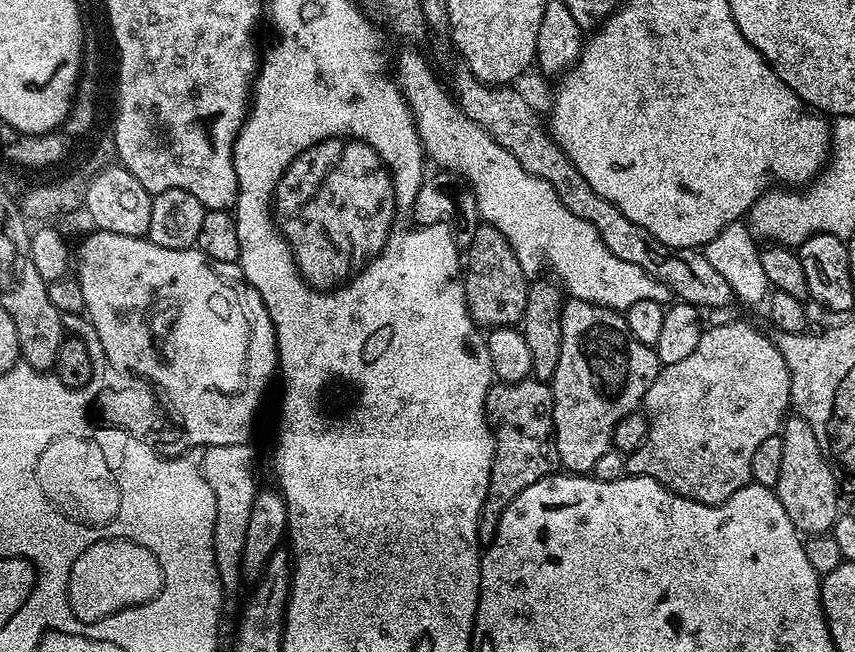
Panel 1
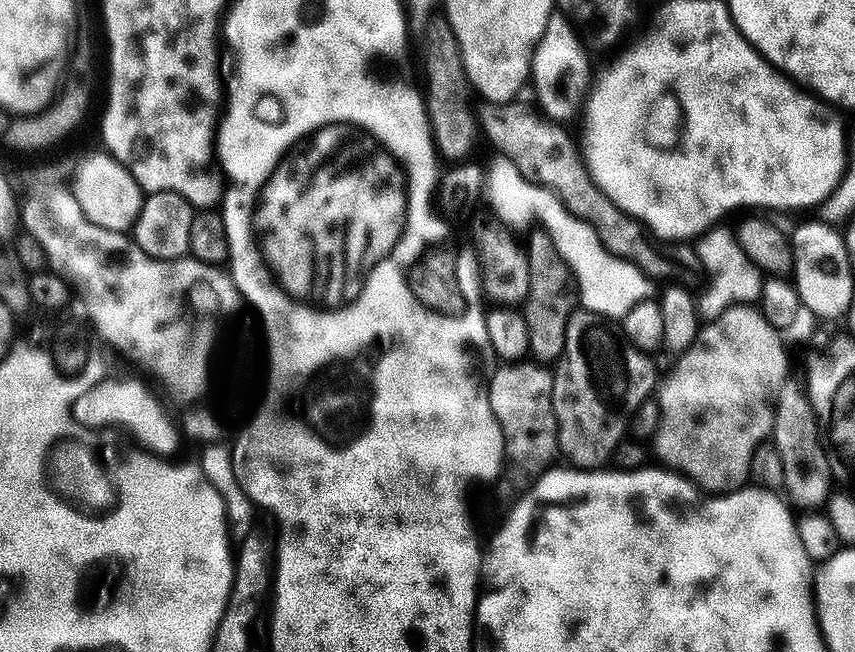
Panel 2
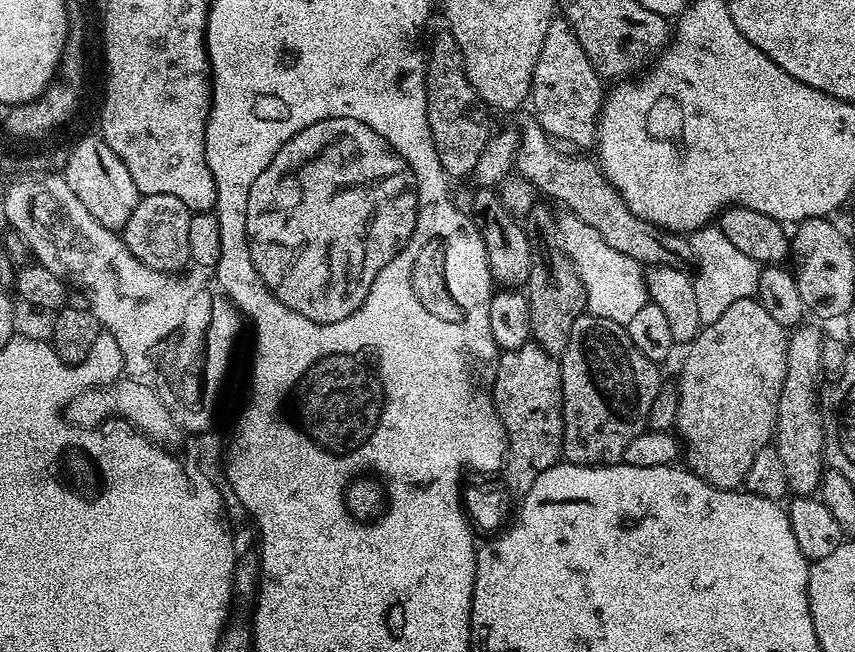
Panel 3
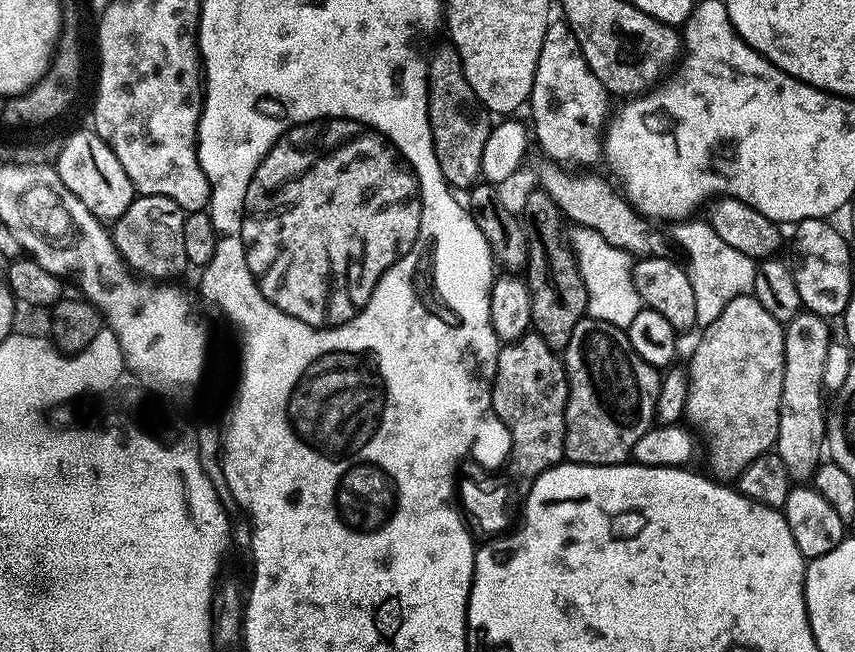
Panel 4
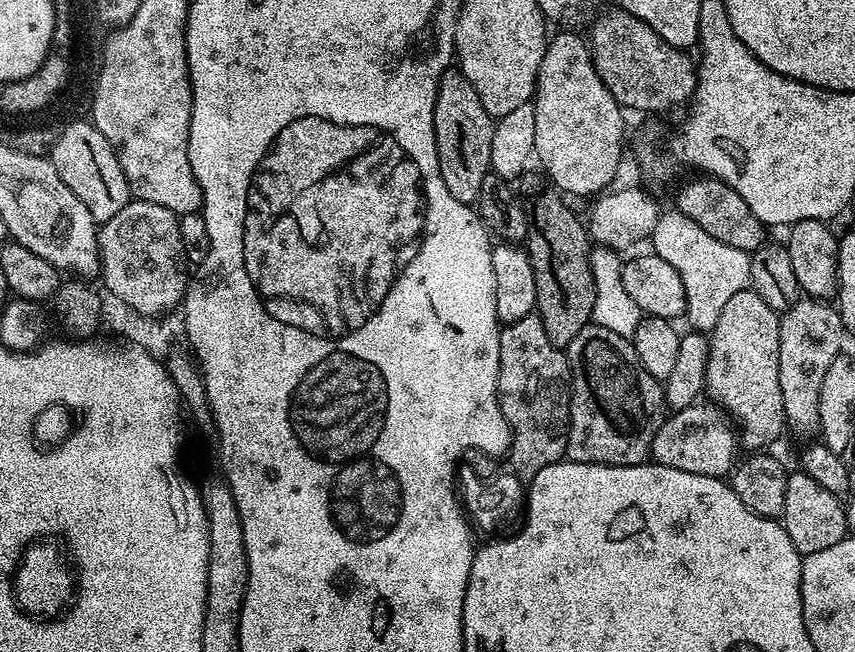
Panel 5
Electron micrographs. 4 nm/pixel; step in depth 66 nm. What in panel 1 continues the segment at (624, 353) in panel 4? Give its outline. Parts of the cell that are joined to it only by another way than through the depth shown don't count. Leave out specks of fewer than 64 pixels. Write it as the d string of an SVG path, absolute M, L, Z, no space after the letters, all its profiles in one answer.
M575 298L565 303L562 310L562 355L558 358L558 370L554 370L550 387L554 402L556 449L561 465L569 473L588 474L593 471L598 458L612 448L614 426L618 426L626 414L643 405L644 395L650 390L654 378L658 378L661 367L655 347L638 342L617 309Z

